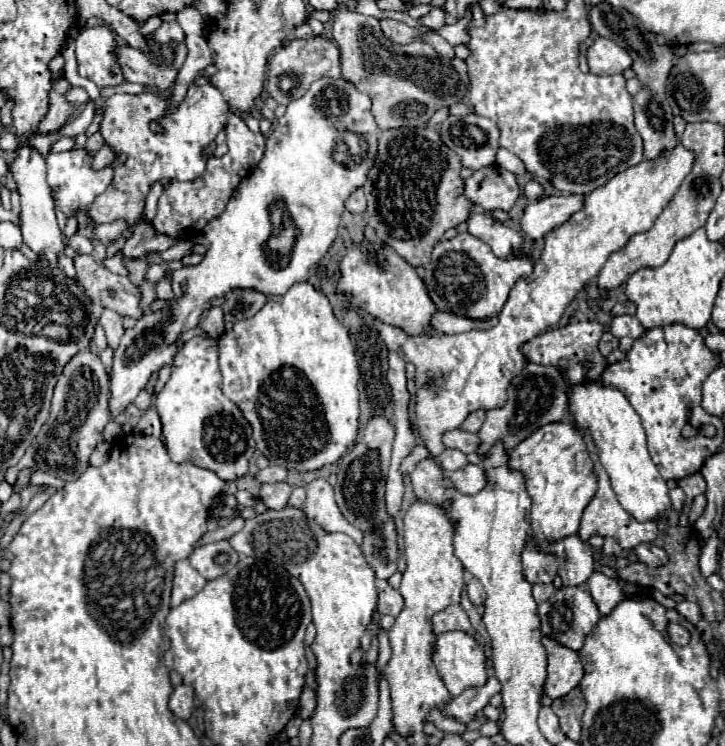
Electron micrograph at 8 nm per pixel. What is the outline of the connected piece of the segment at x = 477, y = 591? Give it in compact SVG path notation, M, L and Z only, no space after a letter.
M470 580L468 582L468 596L470 596L470 600L478 606L478 604L482 604L484 600L486 600L486 594L484 594L484 588L480 586L480 582L478 580Z

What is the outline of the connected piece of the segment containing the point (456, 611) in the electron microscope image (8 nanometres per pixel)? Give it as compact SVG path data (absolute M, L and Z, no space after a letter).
M452 604L452 606L436 612L430 618L430 622L432 622L434 634L450 632L450 630L462 630L466 634L472 634L472 624L468 622L468 616L466 616L466 612L462 610L460 604Z

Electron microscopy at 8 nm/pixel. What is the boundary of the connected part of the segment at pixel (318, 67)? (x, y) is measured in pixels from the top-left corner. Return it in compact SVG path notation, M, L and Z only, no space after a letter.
M310 36L304 40L294 38L294 40L284 42L272 54L270 66L268 66L266 90L278 104L286 106L292 100L304 96L304 92L310 88L310 84L324 76L340 78L340 50L338 50L338 46L326 38L320 38L320 36Z

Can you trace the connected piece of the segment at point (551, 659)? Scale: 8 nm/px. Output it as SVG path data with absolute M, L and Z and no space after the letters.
M544 636L542 646L548 654L548 676L544 682L544 694L554 698L566 696L584 676L584 668L580 664L578 652L552 642L552 638Z

